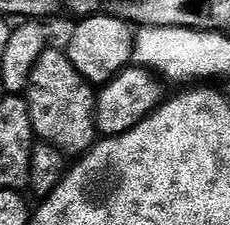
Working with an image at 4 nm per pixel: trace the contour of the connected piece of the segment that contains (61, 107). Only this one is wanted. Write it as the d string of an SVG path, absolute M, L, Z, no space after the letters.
M48 47L34 63L26 90L32 132L43 144L52 145L69 159L79 158L98 140L97 90L70 63L67 52Z

